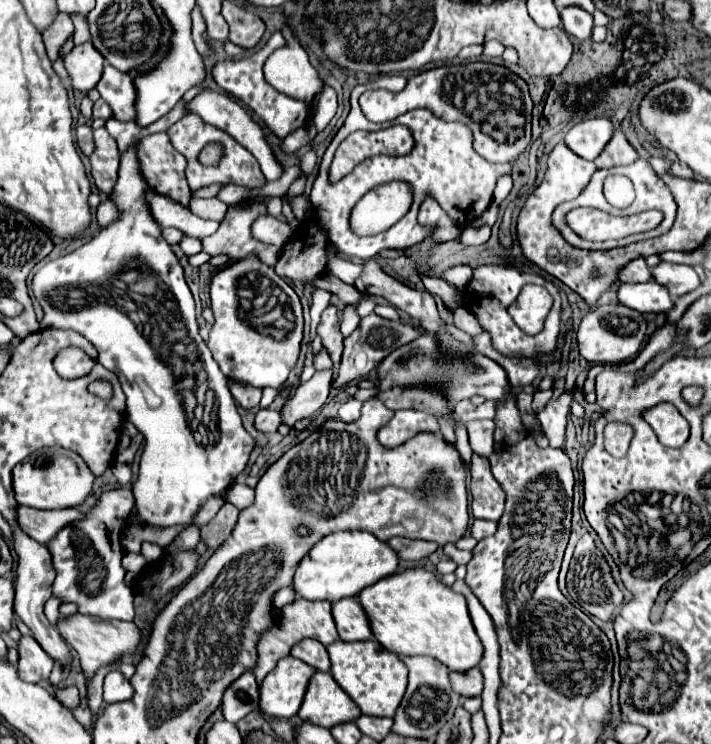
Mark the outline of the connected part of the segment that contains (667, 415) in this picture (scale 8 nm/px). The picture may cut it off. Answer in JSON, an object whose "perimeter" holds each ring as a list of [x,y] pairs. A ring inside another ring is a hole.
{"perimeter":[[[659,404],[645,412],[645,420],[655,430],[661,444],[679,448],[689,438],[689,424],[671,404]]]}

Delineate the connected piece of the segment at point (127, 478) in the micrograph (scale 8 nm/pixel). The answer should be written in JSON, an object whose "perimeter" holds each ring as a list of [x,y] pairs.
{"perimeter":[[[115,462],[115,464],[111,466],[111,470],[113,470],[113,474],[117,476],[119,484],[131,484],[131,468],[129,468],[127,464]]]}

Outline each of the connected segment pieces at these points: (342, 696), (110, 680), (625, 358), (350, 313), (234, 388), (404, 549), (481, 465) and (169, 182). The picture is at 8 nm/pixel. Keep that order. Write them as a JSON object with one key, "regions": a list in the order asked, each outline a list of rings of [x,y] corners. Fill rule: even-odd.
{"regions":[[[[317,672],[309,682],[299,716],[305,722],[333,728],[337,724],[355,722],[361,716],[361,710],[329,672]]],[[[109,672],[103,682],[103,698],[111,702],[121,702],[129,700],[133,696],[133,688],[129,686],[129,680],[121,672]]],[[[623,304],[617,306],[597,306],[585,314],[577,332],[577,344],[581,356],[591,364],[623,364],[633,360],[637,352],[647,344],[649,330],[647,320],[641,312],[631,310]]],[[[353,304],[347,306],[343,312],[345,312],[345,318],[343,318],[343,322],[341,322],[341,334],[343,334],[343,338],[347,338],[347,336],[357,328],[359,316],[355,314],[355,306],[353,306]]],[[[229,380],[229,388],[231,388],[231,394],[233,394],[233,398],[237,400],[239,406],[243,406],[243,408],[259,406],[261,388],[253,388],[249,384],[239,384],[239,382],[233,382],[233,380]]],[[[391,538],[387,544],[393,550],[397,550],[397,554],[403,560],[423,560],[439,548],[439,544],[427,540],[411,540],[411,538]]],[[[473,454],[471,460],[471,512],[475,518],[499,520],[505,508],[505,492],[501,484],[493,478],[489,462],[483,456]]],[[[165,132],[143,138],[137,144],[137,158],[149,192],[157,192],[189,208],[191,190],[185,180],[187,160],[173,148]]]]}

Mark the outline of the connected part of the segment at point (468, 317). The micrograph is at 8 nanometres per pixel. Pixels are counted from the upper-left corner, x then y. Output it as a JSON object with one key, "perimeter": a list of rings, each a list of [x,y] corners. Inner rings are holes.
{"perimeter":[[[461,296],[461,308],[455,310],[455,322],[457,322],[457,326],[459,326],[461,330],[465,330],[465,332],[475,332],[475,334],[483,332],[483,330],[479,328],[479,324],[477,324],[475,316],[473,316],[473,314],[467,310],[467,306],[463,304],[463,296]]]}

